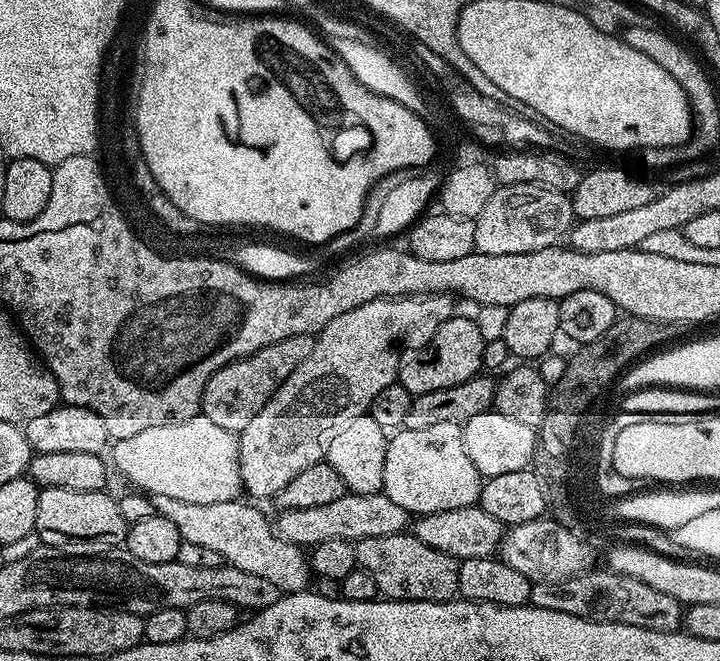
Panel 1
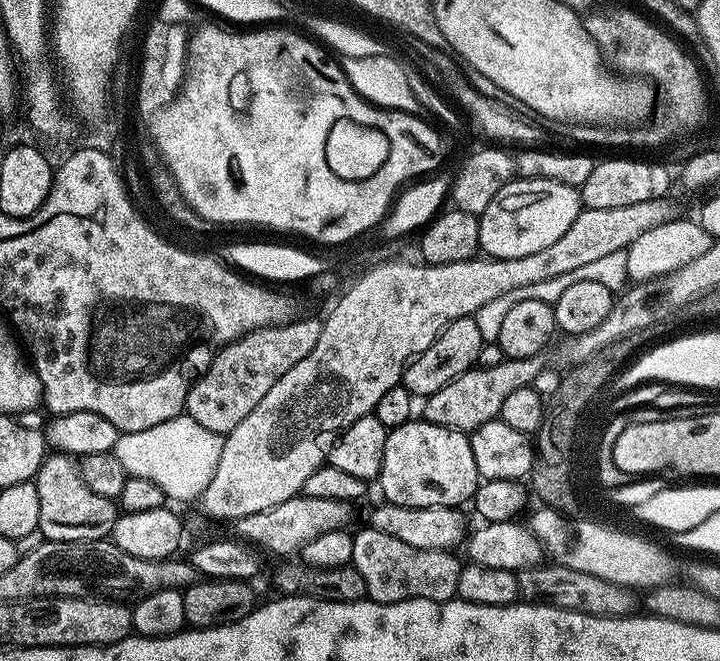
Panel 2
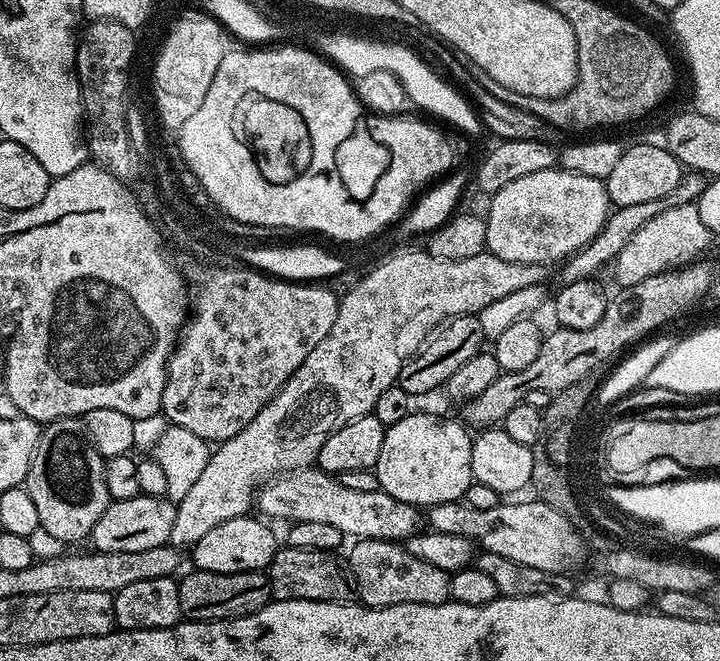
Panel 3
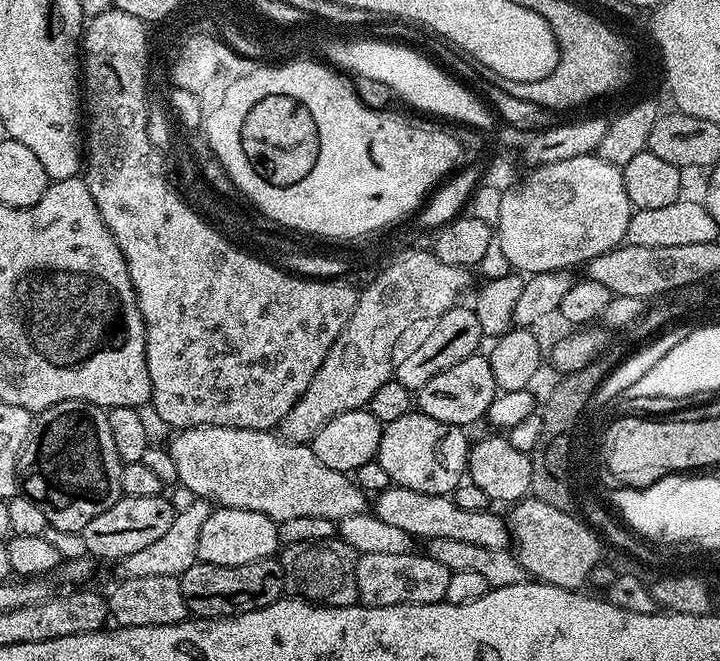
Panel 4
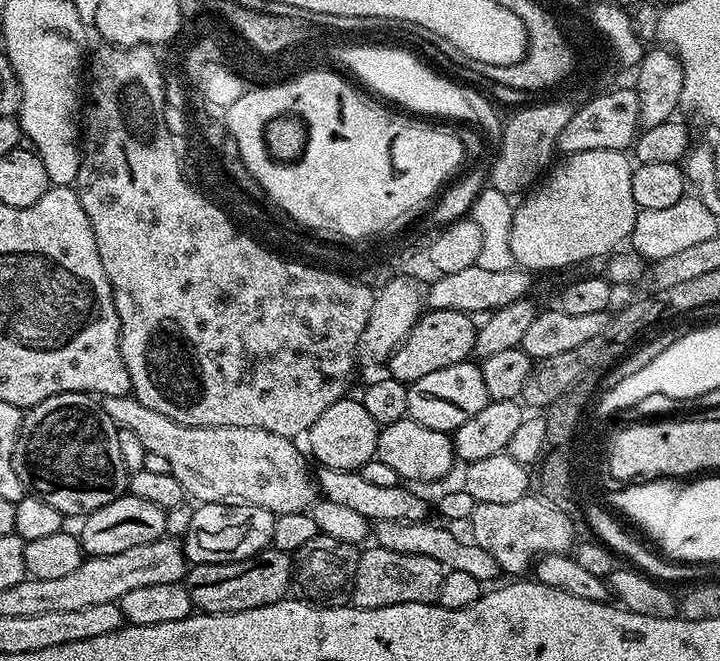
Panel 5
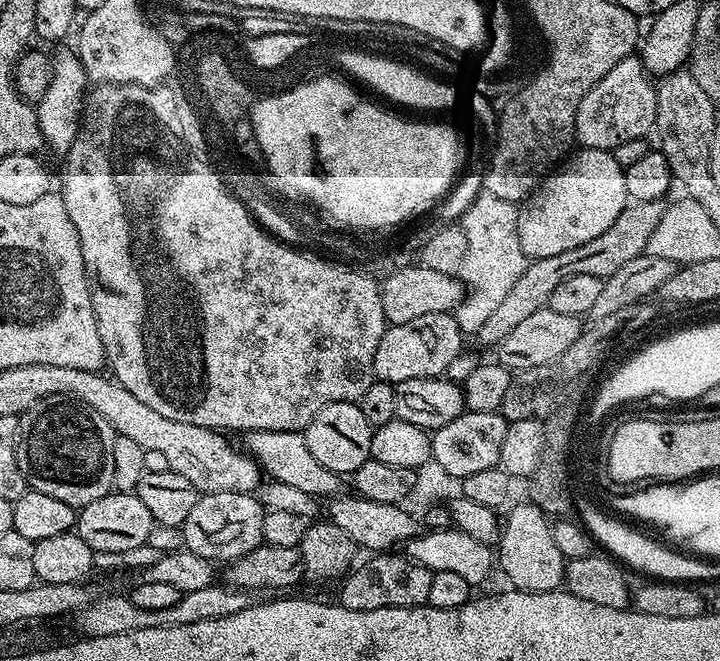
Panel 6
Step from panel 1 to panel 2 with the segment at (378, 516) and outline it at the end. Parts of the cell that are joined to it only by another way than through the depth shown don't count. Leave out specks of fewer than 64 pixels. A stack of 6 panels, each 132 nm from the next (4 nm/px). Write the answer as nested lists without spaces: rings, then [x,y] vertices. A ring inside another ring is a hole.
[[[301,494],[279,503],[268,511],[259,511],[258,514],[250,514],[236,520],[235,535],[255,547],[260,546],[280,556],[276,558],[292,558],[297,555],[300,546],[313,538],[318,538],[319,534],[343,527],[346,511],[347,505],[334,499],[310,498]]]

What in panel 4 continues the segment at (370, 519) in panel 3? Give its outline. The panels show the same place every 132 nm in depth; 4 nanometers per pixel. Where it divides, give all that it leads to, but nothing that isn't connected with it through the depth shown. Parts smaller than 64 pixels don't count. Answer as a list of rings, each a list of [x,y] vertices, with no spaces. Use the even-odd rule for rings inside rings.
[[[202,426],[177,431],[173,436],[176,437],[172,444],[167,445],[167,450],[174,458],[174,466],[178,466],[180,484],[188,487],[193,492],[193,497],[226,508],[254,510],[277,522],[286,518],[330,518],[339,522],[342,518],[350,518],[369,507],[369,497],[354,483],[351,475],[330,470],[330,466],[322,466],[311,446],[294,444],[275,431]]]

